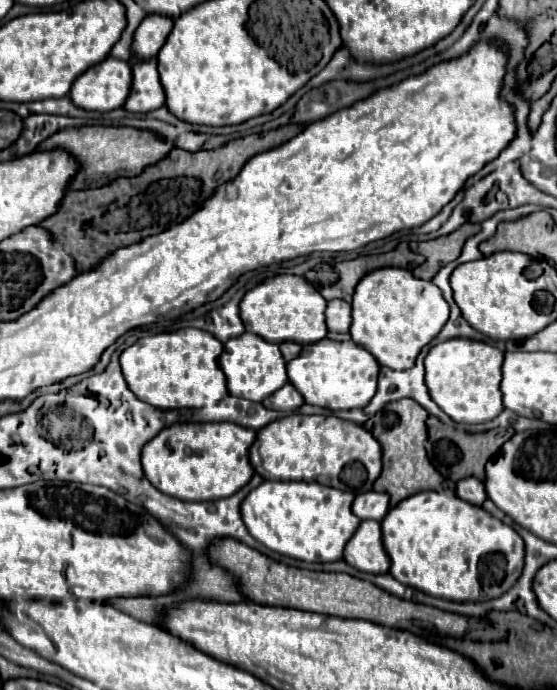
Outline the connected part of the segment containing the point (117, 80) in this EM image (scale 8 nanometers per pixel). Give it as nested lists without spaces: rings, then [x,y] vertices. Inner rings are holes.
[[[106,57],[82,73],[70,89],[70,99],[88,111],[112,111],[124,105],[132,89],[132,67],[128,61]]]

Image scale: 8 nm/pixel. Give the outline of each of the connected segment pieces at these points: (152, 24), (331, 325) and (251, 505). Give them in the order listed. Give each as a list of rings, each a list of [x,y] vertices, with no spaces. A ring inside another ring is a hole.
[[[146,15],[140,27],[136,29],[132,43],[136,59],[156,57],[162,45],[166,43],[166,37],[170,35],[172,27],[174,27],[174,19],[166,15]]]
[[[340,299],[328,301],[328,307],[326,307],[328,331],[332,331],[332,333],[348,333],[350,323],[352,323],[350,305],[346,301],[340,301]]]
[[[264,481],[242,501],[242,519],[250,535],[268,549],[306,563],[340,561],[346,543],[360,525],[352,513],[354,495],[320,483]]]

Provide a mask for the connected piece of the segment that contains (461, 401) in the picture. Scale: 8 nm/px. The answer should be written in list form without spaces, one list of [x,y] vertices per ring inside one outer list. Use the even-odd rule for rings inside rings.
[[[450,339],[434,345],[426,355],[426,387],[438,407],[456,423],[484,423],[502,413],[502,361],[504,353],[482,341]]]

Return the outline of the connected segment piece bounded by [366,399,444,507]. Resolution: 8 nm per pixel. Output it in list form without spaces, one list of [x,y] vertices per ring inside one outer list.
[[[400,399],[400,401],[388,403],[384,409],[380,409],[374,417],[366,421],[366,429],[378,439],[384,453],[382,457],[384,469],[374,483],[374,489],[388,493],[392,507],[414,493],[420,493],[426,489],[440,491],[440,485],[444,481],[444,477],[428,461],[428,455],[424,449],[424,443],[428,437],[426,417],[428,413],[414,399]]]

